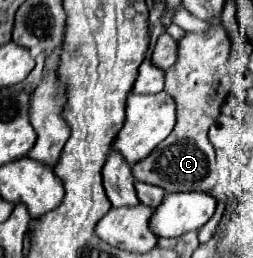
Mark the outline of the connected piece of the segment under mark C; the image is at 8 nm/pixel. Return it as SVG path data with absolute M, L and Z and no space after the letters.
M214 16L212 20L208 20L210 28L204 32L186 32L180 40L178 40L178 58L172 64L172 68L166 70L166 80L164 80L164 92L174 100L176 104L176 126L172 130L172 134L160 144L156 146L140 164L136 164L132 168L134 178L138 178L140 182L146 184L154 184L164 188L166 192L208 192L216 186L216 158L214 158L214 148L208 140L208 128L210 124L216 120L216 116L220 114L220 106L222 106L222 98L220 98L220 82L226 76L226 60L230 56L230 38L222 26L222 18Z

